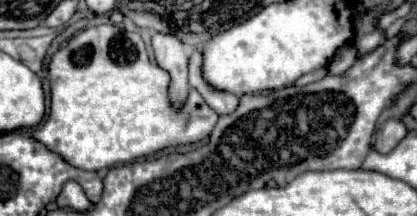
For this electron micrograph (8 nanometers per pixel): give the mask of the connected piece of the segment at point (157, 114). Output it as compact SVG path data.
M100 24L86 28L76 34L68 46L60 48L50 60L50 120L40 124L30 132L32 138L48 146L48 150L60 154L68 164L84 170L112 168L116 164L126 164L136 158L152 156L154 152L208 140L212 128L216 126L218 114L200 98L196 90L188 92L188 102L176 110L168 102L168 82L170 74L158 64L152 64L146 46L138 32L122 30L114 24Z

